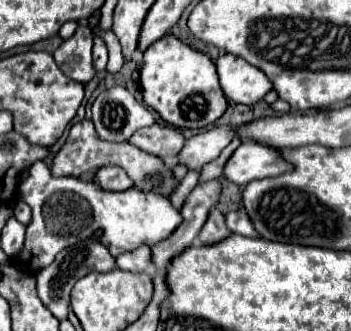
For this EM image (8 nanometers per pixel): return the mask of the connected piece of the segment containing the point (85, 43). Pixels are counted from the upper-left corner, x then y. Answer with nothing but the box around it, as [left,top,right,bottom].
[54,26,96,84]

